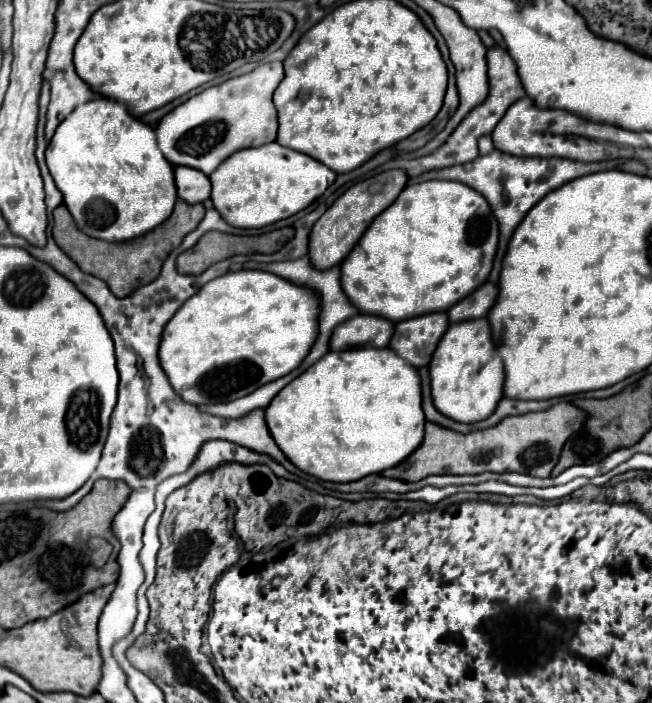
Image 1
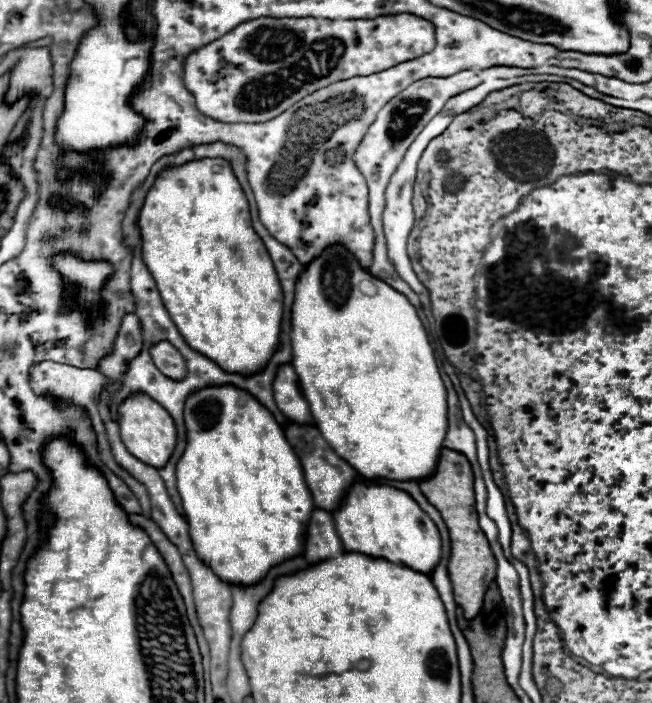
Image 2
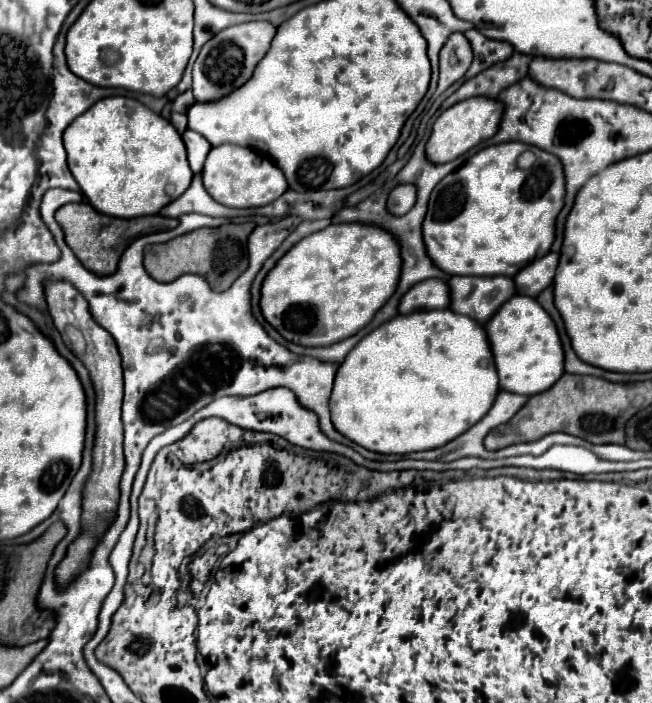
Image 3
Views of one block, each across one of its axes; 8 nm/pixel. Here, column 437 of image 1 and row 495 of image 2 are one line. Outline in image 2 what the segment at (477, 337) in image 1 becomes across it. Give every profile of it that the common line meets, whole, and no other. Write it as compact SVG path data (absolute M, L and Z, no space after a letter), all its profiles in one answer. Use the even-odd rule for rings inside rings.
M358 476L342 508L332 514L336 532L348 552L362 552L370 558L384 558L430 576L442 558L442 540L436 524L420 506L400 490L380 482L366 482Z

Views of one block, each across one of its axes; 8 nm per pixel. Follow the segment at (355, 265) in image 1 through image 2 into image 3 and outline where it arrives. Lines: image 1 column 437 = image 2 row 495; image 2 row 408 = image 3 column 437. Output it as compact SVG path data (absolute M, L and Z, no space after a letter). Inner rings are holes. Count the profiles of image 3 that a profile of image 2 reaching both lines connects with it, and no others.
M506 142L506 144L496 144L496 146L488 146L480 152L476 152L464 166L460 166L458 170L450 172L446 178L442 178L432 196L430 196L430 204L428 204L428 214L424 218L424 224L422 224L422 236L424 236L424 244L426 244L426 250L428 250L428 256L430 260L436 264L436 268L444 270L446 274L450 276L514 276L520 268L524 268L524 264L530 264L532 260L538 260L540 256L548 254L552 242L554 242L554 222L556 222L556 216L558 212L562 210L564 206L564 170L562 170L562 164L556 156L536 148L536 146L530 146L530 144L522 144L522 142ZM522 152L534 152L536 156L536 162L530 170L520 170L516 166L516 160Z

